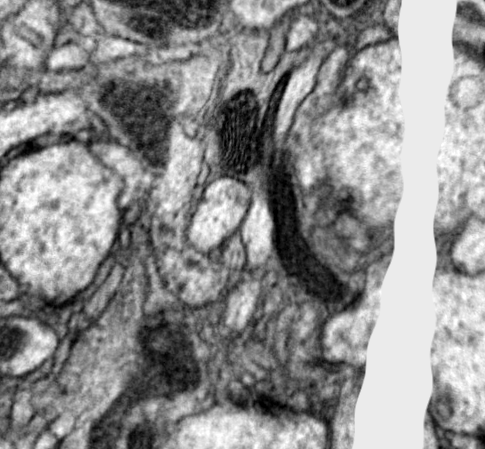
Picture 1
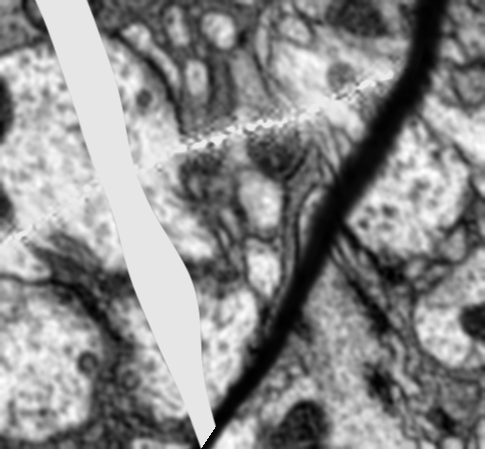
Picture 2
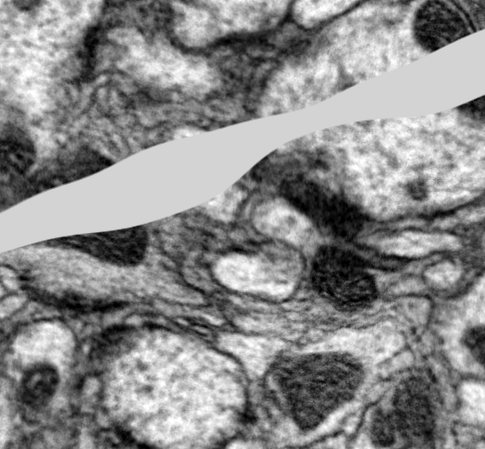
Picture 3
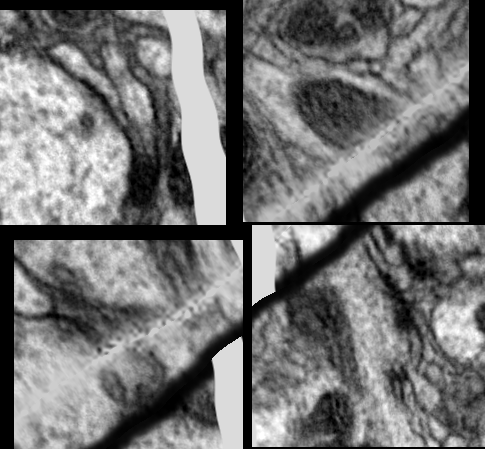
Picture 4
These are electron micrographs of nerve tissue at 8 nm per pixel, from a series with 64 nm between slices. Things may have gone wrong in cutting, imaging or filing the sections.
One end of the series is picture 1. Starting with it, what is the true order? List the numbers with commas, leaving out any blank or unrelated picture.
1, 3, 4, 2

